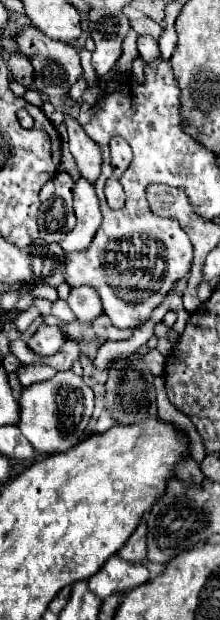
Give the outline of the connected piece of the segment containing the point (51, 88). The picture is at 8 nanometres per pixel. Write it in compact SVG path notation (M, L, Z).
M27 27L19 33L19 51L27 53L31 57L31 63L35 67L35 87L45 97L61 97L67 95L71 85L77 83L77 79L83 75L83 67L79 61L79 53L73 45L61 43L55 39L49 39L47 35L41 35L35 27Z

